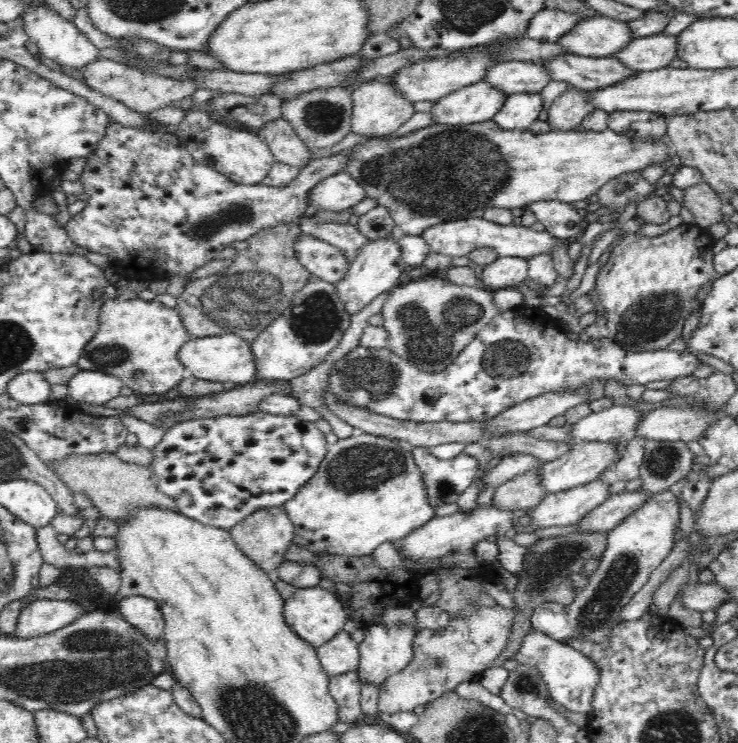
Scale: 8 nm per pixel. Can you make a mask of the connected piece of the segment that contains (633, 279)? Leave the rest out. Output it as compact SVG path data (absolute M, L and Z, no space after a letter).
M683 223L678 225L676 228L670 229L668 232L654 238L642 236L634 228L629 227L623 238L621 238L618 241L618 244L614 246L610 259L599 270L595 280L595 289L597 290L599 299L605 308L607 328L609 330L608 336L610 339L612 339L612 341L615 343L618 343L619 346L623 348L623 350L640 352L662 350L669 344L672 344L675 338L680 338L684 322L686 322L686 320L692 316L692 312L697 310L699 315L699 310L703 304L703 301L698 301L697 298L698 294L700 294L700 290L702 290L702 286L704 286L706 282L714 282L720 276L713 267L713 258L715 254L712 248L714 247L715 241L716 240L710 237L706 229L702 229L701 227L696 226L696 224Z

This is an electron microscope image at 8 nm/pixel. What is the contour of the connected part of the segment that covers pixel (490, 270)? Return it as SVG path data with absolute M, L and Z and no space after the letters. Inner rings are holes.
M499 257L492 264L482 267L481 280L491 290L500 288L515 288L525 282L529 264L526 259L519 257Z

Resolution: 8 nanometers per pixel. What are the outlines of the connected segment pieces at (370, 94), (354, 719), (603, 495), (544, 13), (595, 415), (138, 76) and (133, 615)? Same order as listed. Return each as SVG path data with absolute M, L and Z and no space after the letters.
M362 82L355 88L351 97L353 98L351 131L360 136L379 137L392 134L416 113L414 103L406 100L391 83Z
M357 670L329 678L330 696L338 703L339 722L356 725L363 716L361 711L361 688Z
M599 479L570 490L548 493L536 508L520 514L520 518L530 517L530 524L538 529L576 525L590 514L590 510L610 498L609 489L610 484Z
M545 7L529 21L526 37L539 42L557 43L564 34L572 32L578 22L586 19L588 17Z
M612 405L599 412L591 412L573 424L569 435L578 441L607 442L612 438L628 444L635 436L635 428L644 413L622 405Z
M98 58L92 60L92 64L84 66L82 69L83 76L87 85L122 102L128 109L140 112L142 114L152 113L172 104L178 106L181 100L186 96L191 96L197 88L192 80L177 80L172 77L162 77L156 73L144 73L135 66L128 66L126 63L116 62L111 59Z
M141 595L122 598L116 609L138 632L145 634L152 642L163 636L165 620L158 603Z

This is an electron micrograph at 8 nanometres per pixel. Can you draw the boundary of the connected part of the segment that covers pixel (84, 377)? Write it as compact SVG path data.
M80 370L67 383L69 395L78 403L106 405L109 400L120 396L123 386L120 378L100 371Z

